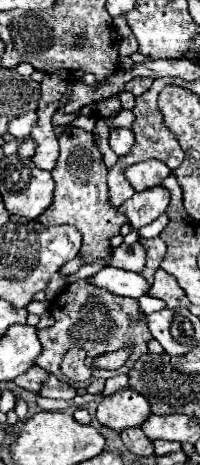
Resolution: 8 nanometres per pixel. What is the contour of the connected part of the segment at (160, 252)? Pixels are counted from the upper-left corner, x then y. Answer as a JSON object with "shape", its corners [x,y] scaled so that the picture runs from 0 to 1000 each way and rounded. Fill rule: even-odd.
{"shape":[[[760,512],[760,516],[710,516],[740,551],[730,551],[730,572],[720,581],[700,585],[700,594],[730,598],[730,606],[760,615],[760,602],[770,602],[770,585],[800,576],[800,563],[830,546],[830,525],[800,516],[800,512]]]}

